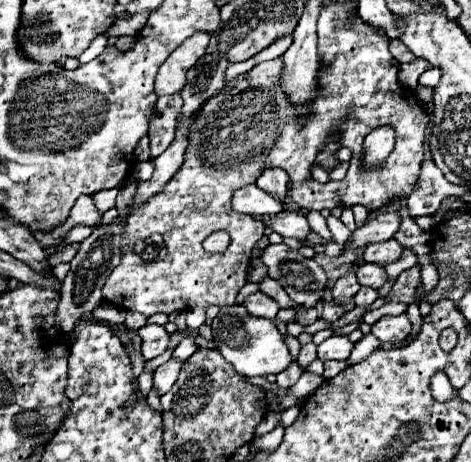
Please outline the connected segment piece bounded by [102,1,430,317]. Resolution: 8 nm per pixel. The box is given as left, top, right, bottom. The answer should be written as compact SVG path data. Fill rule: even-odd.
M328 1L328 5L320 11L320 17L318 17L318 57L320 57L320 67L316 77L316 97L306 105L310 109L310 113L306 115L298 115L298 111L304 105L294 105L282 93L282 71L284 71L282 57L254 65L248 73L242 73L236 79L228 81L228 85L220 93L210 97L200 107L200 111L194 115L192 125L188 127L188 147L186 147L182 167L174 173L174 177L168 181L164 191L152 197L142 209L138 209L138 213L132 213L128 217L126 245L130 245L130 249L126 249L120 265L110 273L110 277L104 283L102 297L106 301L110 301L116 307L138 311L146 317L154 313L170 315L176 309L188 311L196 307L236 303L238 291L248 281L246 269L252 259L254 245L264 235L264 223L256 221L250 215L234 213L234 209L230 207L230 197L234 189L254 183L264 169L270 169L270 167L284 169L292 181L290 195L304 209L322 211L322 209L334 209L334 207L352 207L360 203L368 211L376 211L384 207L388 201L410 195L420 173L422 155L424 155L424 149L422 149L424 129L430 119L422 109L418 97L408 95L408 91L398 83L398 61L388 51L388 39L376 35L376 27L366 25L360 17L356 17L354 1L348 1L342 5ZM382 123L392 125L396 129L394 149L380 167L364 171L358 161L358 157L362 155L362 137L366 137L370 129ZM330 141L336 141L340 147L348 147L352 151L350 169L342 181L318 183L312 179L310 169L314 165L314 157ZM214 231L226 231L230 235L230 247L220 255L206 253L202 247L202 241ZM152 233L160 233L164 237L168 253L162 261L146 265L144 261L140 261L140 257L134 253L132 247L138 239L146 239Z

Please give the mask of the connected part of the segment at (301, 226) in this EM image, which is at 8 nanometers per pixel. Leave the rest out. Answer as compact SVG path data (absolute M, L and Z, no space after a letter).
M294 211L272 219L272 227L282 237L294 237L294 239L306 239L312 233L306 217L300 213L294 213Z

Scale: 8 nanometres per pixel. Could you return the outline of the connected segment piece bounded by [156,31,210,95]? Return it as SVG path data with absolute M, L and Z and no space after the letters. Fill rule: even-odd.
M198 31L190 41L184 41L160 67L156 77L156 91L160 95L172 95L184 89L186 85L186 73L190 67L196 65L196 61L206 53L206 47L210 43L210 33Z

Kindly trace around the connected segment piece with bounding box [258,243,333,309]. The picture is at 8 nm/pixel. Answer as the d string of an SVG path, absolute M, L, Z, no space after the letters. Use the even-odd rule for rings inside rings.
M268 243L262 255L258 255L258 261L262 261L268 267L268 275L276 279L288 291L288 295L296 305L310 309L315 307L320 300L331 301L333 299L332 289L326 289L328 281L326 281L324 269L314 259L306 259L300 251L294 251L284 243Z

